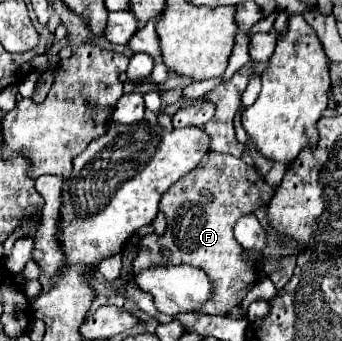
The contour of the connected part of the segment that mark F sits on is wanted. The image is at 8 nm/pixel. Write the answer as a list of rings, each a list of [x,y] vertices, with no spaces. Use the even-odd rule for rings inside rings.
[[[209,152],[195,170],[179,178],[167,194],[163,194],[159,208],[167,214],[167,232],[163,236],[147,234],[141,240],[139,256],[133,262],[133,272],[137,274],[137,266],[153,266],[161,264],[161,250],[167,248],[171,252],[169,262],[187,262],[191,266],[203,266],[207,278],[211,278],[213,294],[203,304],[203,308],[193,310],[195,314],[209,314],[209,316],[227,316],[235,306],[241,304],[245,294],[257,284],[257,276],[251,266],[241,256],[241,246],[235,242],[233,226],[235,222],[251,214],[255,206],[267,206],[269,198],[273,196],[273,188],[269,188],[263,176],[253,168],[247,166],[241,158],[229,154]],[[199,190],[211,190],[215,196],[213,202],[207,202],[199,196]]]

